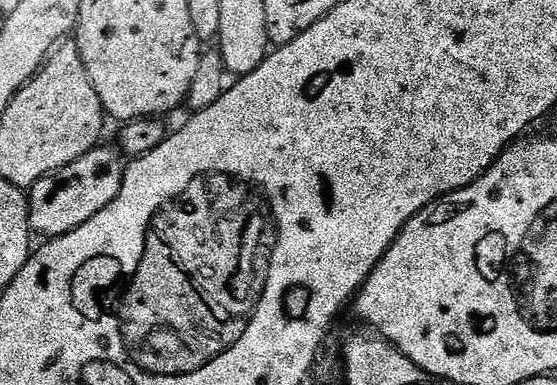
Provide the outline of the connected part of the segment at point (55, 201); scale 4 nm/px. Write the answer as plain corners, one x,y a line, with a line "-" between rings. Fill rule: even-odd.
99,144
80,160
68,164
55,174
49,174
29,187
28,201
30,204
30,229
35,235
43,234
43,239
59,238
76,228
80,228
92,216
96,216
116,196
122,187
124,158
117,149
107,144

